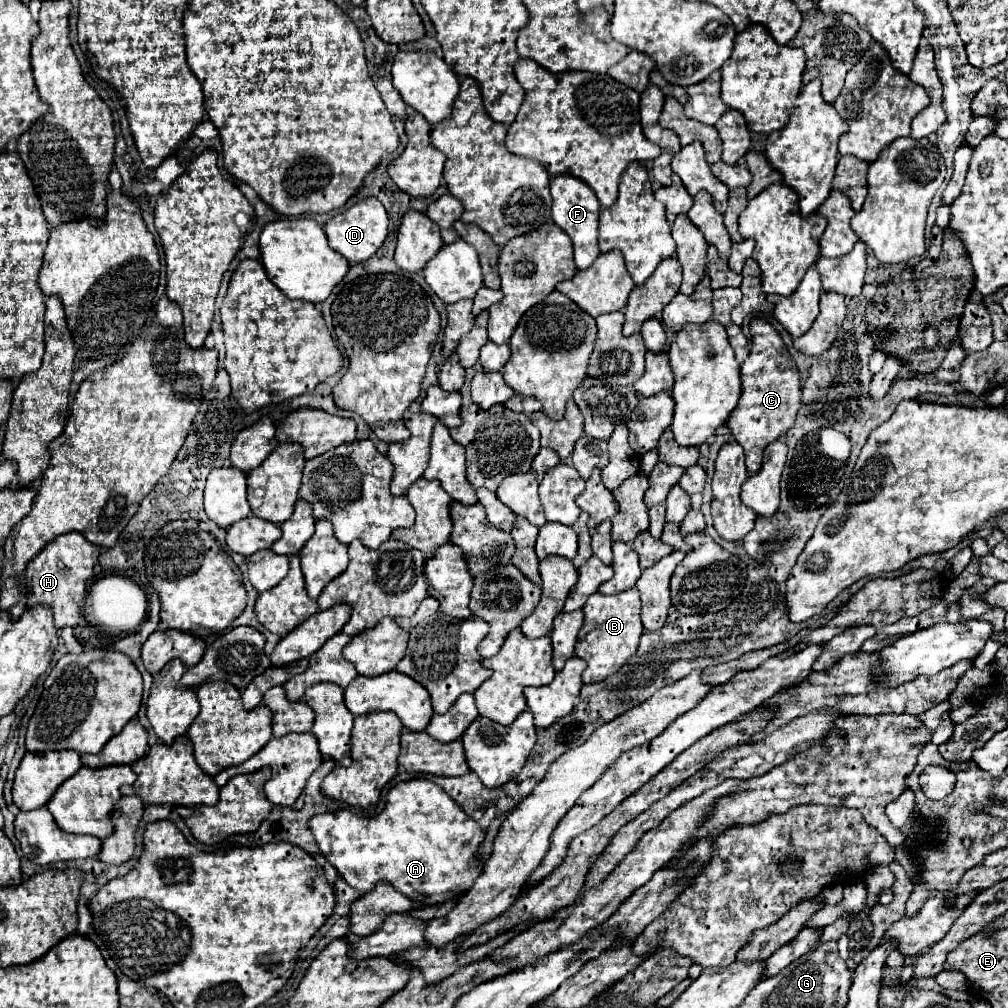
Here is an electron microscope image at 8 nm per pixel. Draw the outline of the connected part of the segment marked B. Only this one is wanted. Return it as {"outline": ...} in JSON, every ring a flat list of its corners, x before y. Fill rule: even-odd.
{"outline":[[629,588,615,596,601,596,599,592,595,592,593,596,589,596,587,604,583,606,583,612,585,624,575,644,575,656,587,662,587,668,583,672,583,684,597,684,601,680,607,680,637,652,639,638,643,634,643,624,639,616,641,612,639,590]]}

